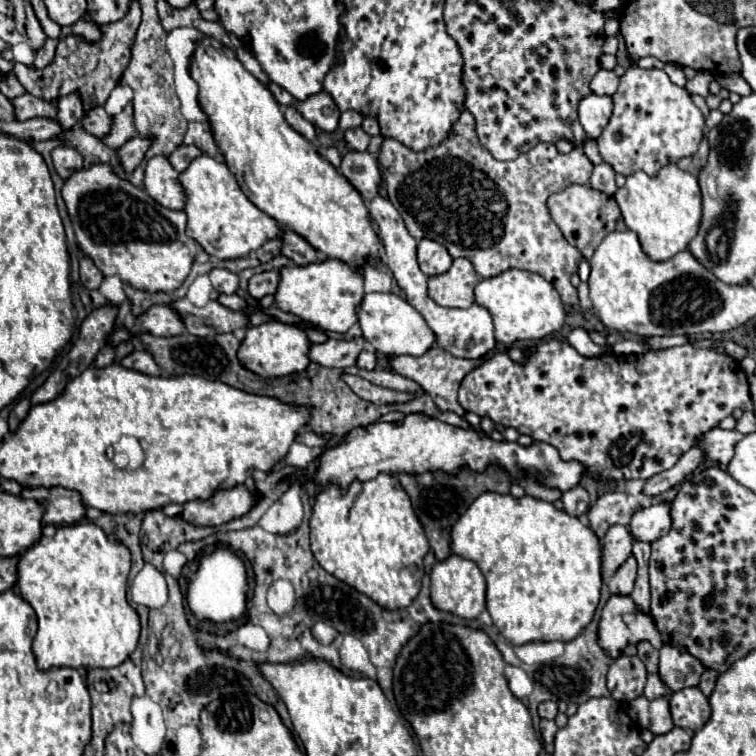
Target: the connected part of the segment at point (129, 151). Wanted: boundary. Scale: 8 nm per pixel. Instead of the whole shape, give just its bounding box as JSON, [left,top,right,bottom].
[117,138,149,174]

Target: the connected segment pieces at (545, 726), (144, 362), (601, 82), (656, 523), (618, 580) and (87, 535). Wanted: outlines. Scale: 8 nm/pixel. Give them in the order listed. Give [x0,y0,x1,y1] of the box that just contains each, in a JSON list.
[[541,720,557,746],[121,350,161,376],[591,70,619,96],[629,502,673,542],[607,554,637,594],[17,522,141,670]]

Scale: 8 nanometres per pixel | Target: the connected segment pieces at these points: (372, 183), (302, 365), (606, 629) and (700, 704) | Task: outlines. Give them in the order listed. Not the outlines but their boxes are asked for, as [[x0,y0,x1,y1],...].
[[341,134,383,200],[239,322,309,376],[599,596,663,658],[669,688,711,730]]

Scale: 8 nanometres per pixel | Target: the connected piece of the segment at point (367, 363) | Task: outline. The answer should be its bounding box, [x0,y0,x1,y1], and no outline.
[357,348,377,370]

